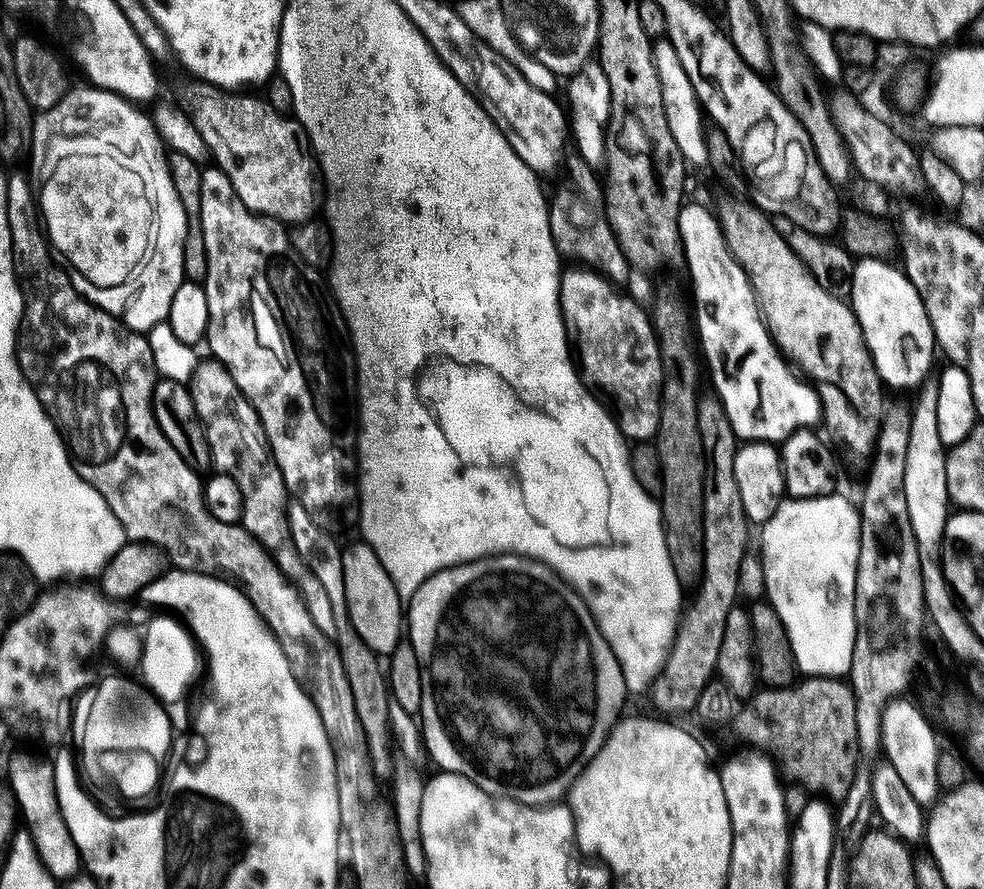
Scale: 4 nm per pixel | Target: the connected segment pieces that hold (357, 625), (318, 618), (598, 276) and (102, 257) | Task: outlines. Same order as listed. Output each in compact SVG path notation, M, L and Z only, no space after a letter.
M357 544L346 548L347 551L342 556L348 621L352 623L358 638L370 651L388 654L402 640L402 598L398 590L392 588L390 574L386 574L384 567L376 562L374 550Z
M201 359L197 363L190 381L190 391L194 406L198 410L198 418L208 439L215 471L232 476L234 482L238 482L240 492L244 495L243 528L267 552L272 553L276 565L284 571L284 575L300 592L306 610L310 610L310 618L314 618L314 626L318 626L318 630L326 634L335 633L336 623L330 598L326 598L322 582L318 582L318 578L305 564L304 559L296 553L288 533L286 509L290 503L290 493L284 485L282 470L278 470L276 459L268 450L268 439L260 415L256 413L252 403L244 397L242 390L238 390L234 378L219 360L207 359Z
M587 266L569 268L560 277L560 309L574 363L585 384L607 397L610 404L612 399L620 433L632 442L651 441L660 425L660 392L664 388L653 321L631 295L620 293L609 277Z
M95 86L83 87L76 89L73 87L71 90L65 91L64 96L57 101L53 108L43 109L32 121L30 157L32 156L33 173L31 172L31 175L38 185L38 211L42 228L46 233L47 243L54 249L55 255L67 265L67 274L81 296L101 308L103 312L109 312L111 316L116 317L130 331L146 334L154 326L167 321L170 314L170 302L173 300L178 286L182 286L182 282L186 279L184 275L184 243L188 233L188 219L186 210L180 201L182 192L181 189L176 189L176 184L172 181L172 172L168 169L167 158L164 157L166 145L156 132L156 125L152 123L151 115L147 111L139 112L136 109L139 107L133 101L125 100L116 92L107 92L104 88Z

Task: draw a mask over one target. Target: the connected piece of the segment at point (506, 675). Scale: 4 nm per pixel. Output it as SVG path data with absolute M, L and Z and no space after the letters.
M501 554L499 556L483 556L481 560L470 560L465 564L455 564L453 568L447 568L441 572L436 572L430 578L426 578L426 582L422 582L422 586L418 586L418 590L413 594L406 604L406 640L412 645L414 654L418 660L420 667L420 677L422 678L422 706L418 713L418 732L421 732L422 743L426 749L427 755L432 755L432 760L437 765L439 771L452 772L461 778L477 778L476 776L485 776L488 780L501 780L504 784L540 784L543 780L552 780L559 774L563 768L568 768L576 760L576 755L584 748L584 743L588 740L588 735L593 732L597 738L603 738L612 731L612 725L621 719L624 708L624 696L629 695L628 687L624 681L622 674L622 666L618 666L618 658L614 658L614 650L606 642L606 638L602 638L602 634L598 630L596 620L590 614L590 610L585 606L583 598L573 590L570 585L565 584L553 569L541 564L539 560L529 560L526 556L518 556L515 554Z

